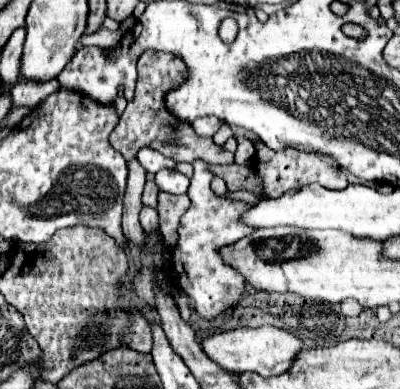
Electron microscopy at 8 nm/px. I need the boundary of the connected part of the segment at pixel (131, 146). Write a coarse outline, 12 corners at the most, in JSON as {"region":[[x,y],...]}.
{"region":[[146,50],[136,94],[110,134],[126,160],[148,146],[180,162],[234,164],[234,152],[174,120],[162,94],[182,60]]}

